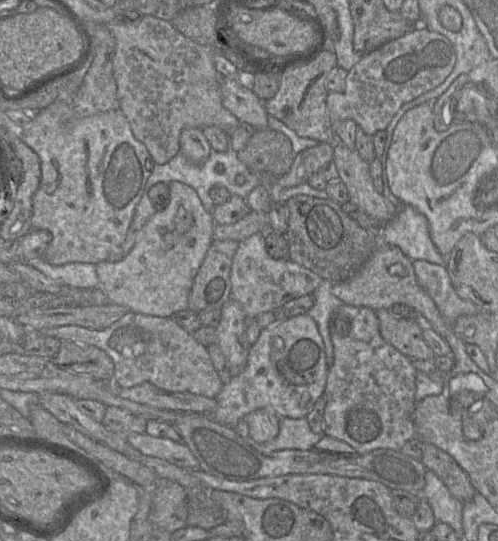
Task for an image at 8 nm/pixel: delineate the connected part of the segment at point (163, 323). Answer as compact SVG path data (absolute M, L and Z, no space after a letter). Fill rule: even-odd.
M132 311L104 330L66 325L36 331L35 335L55 337L60 341L88 344L103 350L114 363L113 381L120 387L143 382L170 392L189 392L215 398L223 383L216 373L207 348L197 342L171 317L157 317Z

